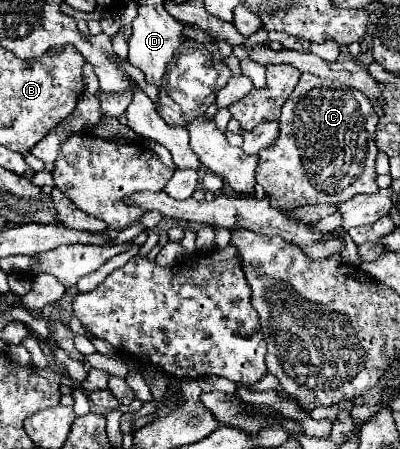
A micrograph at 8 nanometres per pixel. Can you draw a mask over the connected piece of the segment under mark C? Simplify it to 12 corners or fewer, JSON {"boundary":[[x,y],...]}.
{"boundary":[[301,74],[255,180],[287,212],[377,192],[377,112]]}

